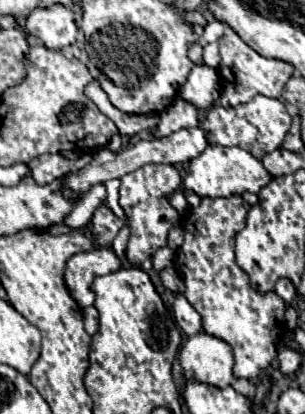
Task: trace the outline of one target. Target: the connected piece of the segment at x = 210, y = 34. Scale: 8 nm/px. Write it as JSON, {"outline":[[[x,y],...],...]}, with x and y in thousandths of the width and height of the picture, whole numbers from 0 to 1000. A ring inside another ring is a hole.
{"outline":[[[695,46],[695,51],[682,51],[682,56],[675,56],[662,94],[669,94],[669,104],[715,99],[715,94],[748,75],[748,70],[754,70],[754,65],[748,65],[741,56],[728,56],[728,51],[715,51],[715,46]]]}

